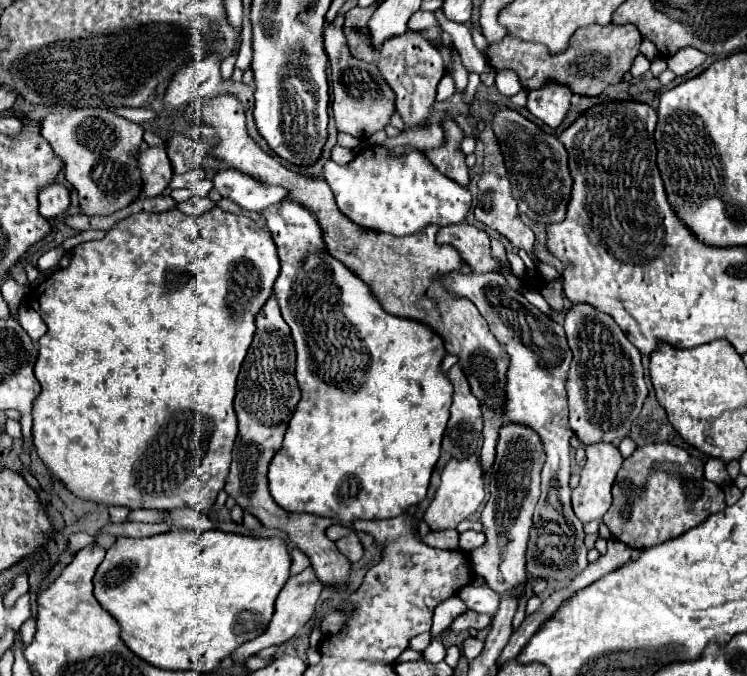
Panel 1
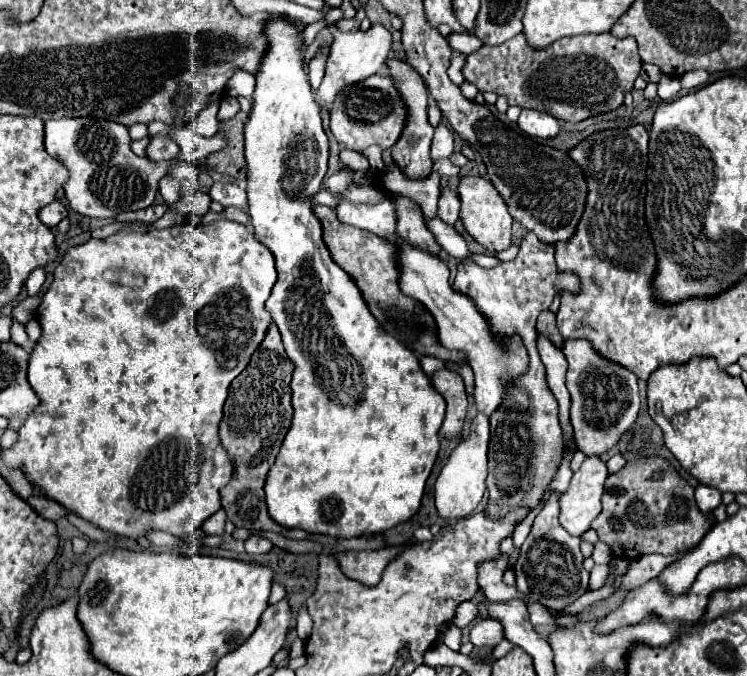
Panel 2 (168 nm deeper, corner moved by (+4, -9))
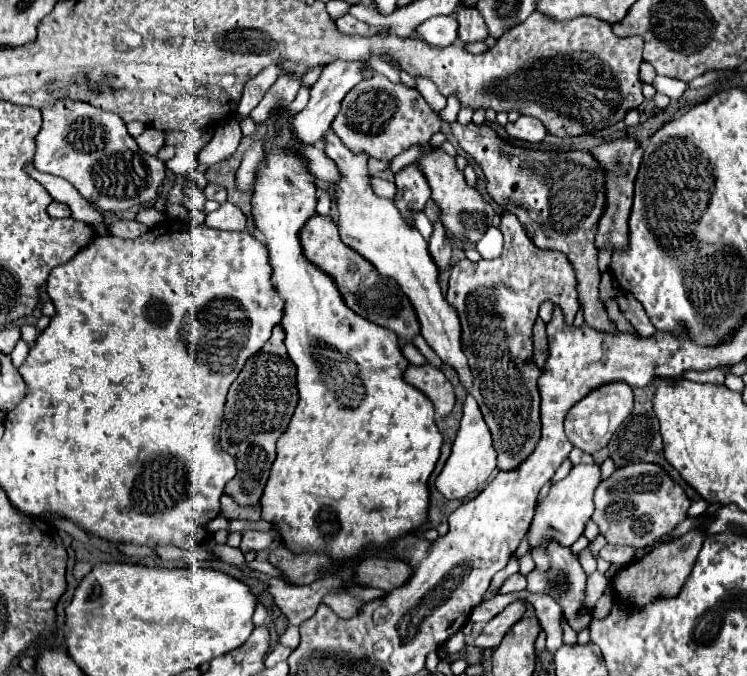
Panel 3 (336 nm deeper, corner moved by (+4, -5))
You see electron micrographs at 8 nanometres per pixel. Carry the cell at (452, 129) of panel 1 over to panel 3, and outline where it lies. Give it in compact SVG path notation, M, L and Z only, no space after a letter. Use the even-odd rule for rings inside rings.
M440 215L438 219L432 223L434 231L432 231L432 237L430 237L430 253L436 261L436 265L440 267L440 271L444 271L444 267L450 263L450 255L452 255L452 247L450 247L450 241L446 237L446 229L440 221Z

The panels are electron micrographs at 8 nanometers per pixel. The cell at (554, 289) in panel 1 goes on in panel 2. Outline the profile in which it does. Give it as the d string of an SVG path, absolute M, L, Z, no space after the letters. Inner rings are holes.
M548 309L546 311L542 311L540 313L540 317L536 319L536 329L538 329L538 333L540 335L544 335L544 337L548 337L550 341L552 341L552 345L556 347L556 349L562 349L564 347L564 341L560 339L560 331L556 329L556 315L554 313L550 313Z

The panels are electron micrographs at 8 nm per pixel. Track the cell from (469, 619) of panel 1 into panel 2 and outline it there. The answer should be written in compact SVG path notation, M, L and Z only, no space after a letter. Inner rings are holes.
M478 619L470 629L470 641L476 647L496 647L504 639L502 623L496 619Z

